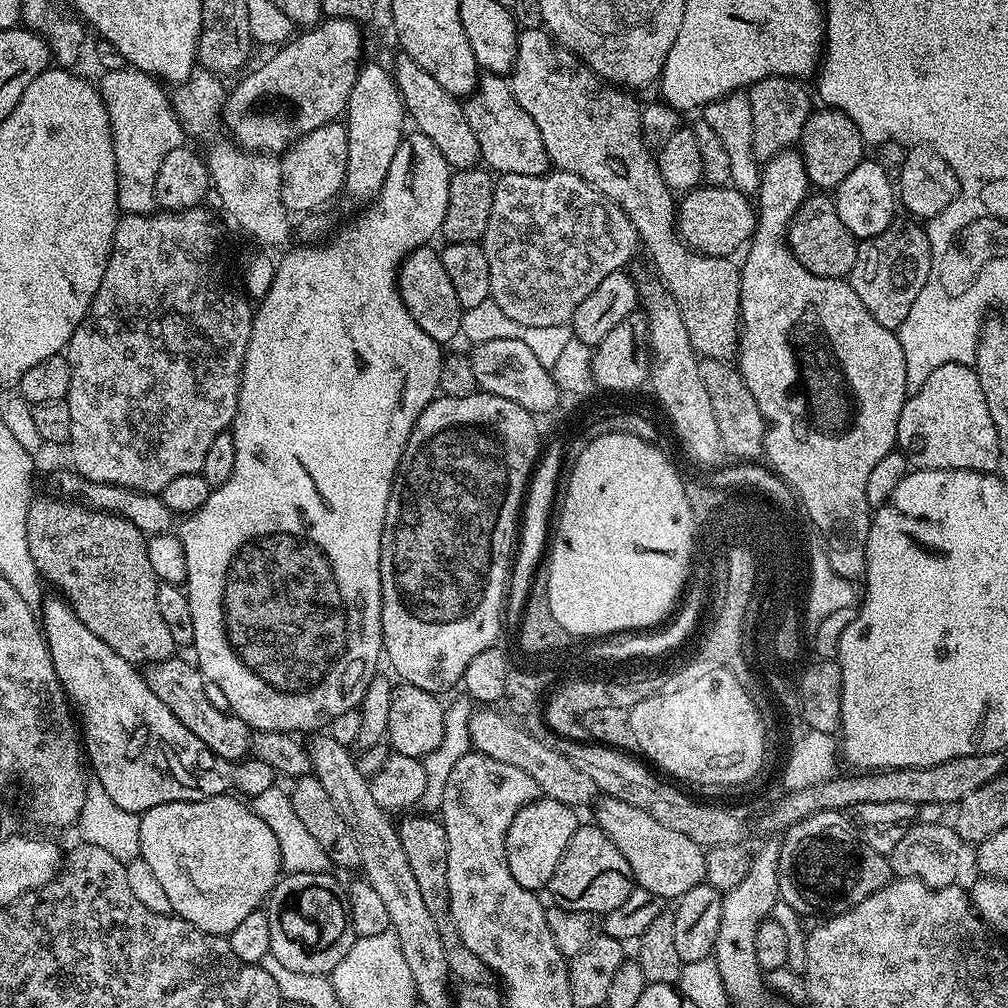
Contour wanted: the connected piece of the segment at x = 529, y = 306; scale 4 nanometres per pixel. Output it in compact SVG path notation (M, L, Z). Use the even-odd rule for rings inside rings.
M549 170L543 176L503 174L496 180L494 202L490 206L490 218L486 222L486 234L482 241L486 262L490 262L490 298L508 317L514 318L514 322L522 322L522 326L571 325L574 310L578 310L586 294L591 294L602 283L602 278L627 269L629 267L627 264L635 254L636 248L638 252L639 244L640 235L636 232L631 218L613 200L603 196L594 186L590 186L590 182L578 178L578 174L559 170Z

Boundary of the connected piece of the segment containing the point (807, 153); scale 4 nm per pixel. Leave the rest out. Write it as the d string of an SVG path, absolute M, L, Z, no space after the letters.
M827 106L814 110L809 114L806 126L798 141L798 151L808 175L809 185L816 190L834 190L858 166L866 156L864 136L860 133L855 119L847 112Z

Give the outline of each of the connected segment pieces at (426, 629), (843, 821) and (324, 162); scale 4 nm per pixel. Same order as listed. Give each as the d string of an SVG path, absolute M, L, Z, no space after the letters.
M475 391L470 393L466 398L454 398L453 396L441 395L439 398L431 400L426 406L426 410L422 410L422 414L418 418L418 422L414 426L414 430L410 434L410 438L406 442L406 450L400 459L400 465L396 471L396 477L392 483L390 490L390 502L386 506L386 518L384 519L384 529L382 530L382 546L380 547L380 581L382 582L382 634L384 635L384 651L383 655L392 663L392 668L401 677L399 678L405 684L413 684L427 692L435 692L444 694L447 688L452 688L461 683L464 679L464 671L466 666L470 666L470 661L476 655L482 654L482 650L493 647L497 643L496 640L500 636L500 615L505 615L506 589L508 587L509 573L513 563L514 549L518 539L518 525L521 522L521 509L525 501L525 491L528 487L529 477L532 475L533 468L537 464L537 459L542 452L542 440L540 442L540 432L536 429L537 417L533 413L527 412L522 406L518 406L514 402L510 402L506 398L498 398L490 395L489 392Z
M840 810L815 812L812 816L802 818L797 825L789 826L779 841L780 900L789 903L801 917L827 918L848 912L858 906L858 902L870 898L872 894L891 884L894 879L889 857L883 852L875 852L869 844L864 843L854 831L849 817L847 820L844 816L847 815Z
M333 122L310 130L302 138L295 140L287 152L279 157L282 176L282 202L289 213L312 214L332 200L345 187L347 176L347 140L348 130L343 123Z

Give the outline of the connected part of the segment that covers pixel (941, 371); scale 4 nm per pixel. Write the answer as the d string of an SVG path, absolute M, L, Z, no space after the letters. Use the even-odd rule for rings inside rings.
M967 364L938 366L922 390L911 393L898 414L896 448L903 452L909 465L919 470L970 470L971 472L995 473L1000 467L1000 443L998 430L990 418L990 406L986 406L986 394L982 394L982 382L975 367Z

